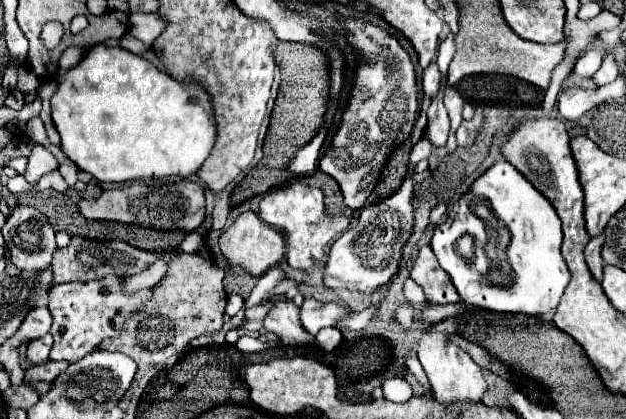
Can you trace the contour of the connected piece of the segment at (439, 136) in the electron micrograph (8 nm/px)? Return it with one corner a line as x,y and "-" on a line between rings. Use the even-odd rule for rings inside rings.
443,80
441,88
435,98
431,98
431,106
427,110
427,132
425,136
435,144
435,146
445,146
449,134
449,116
443,106

